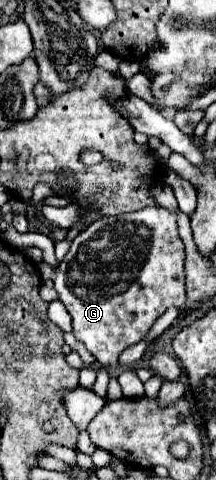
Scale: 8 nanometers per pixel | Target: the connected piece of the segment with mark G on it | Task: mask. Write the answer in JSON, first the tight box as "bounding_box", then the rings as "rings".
{"bounding_box":[55,206,185,364],"rings":[[[145,206],[137,212],[103,216],[87,226],[71,244],[67,256],[57,266],[55,290],[73,318],[73,336],[99,360],[99,364],[117,364],[119,354],[141,342],[155,320],[169,308],[181,308],[185,296],[185,250],[177,232],[177,214],[161,206]]]}

